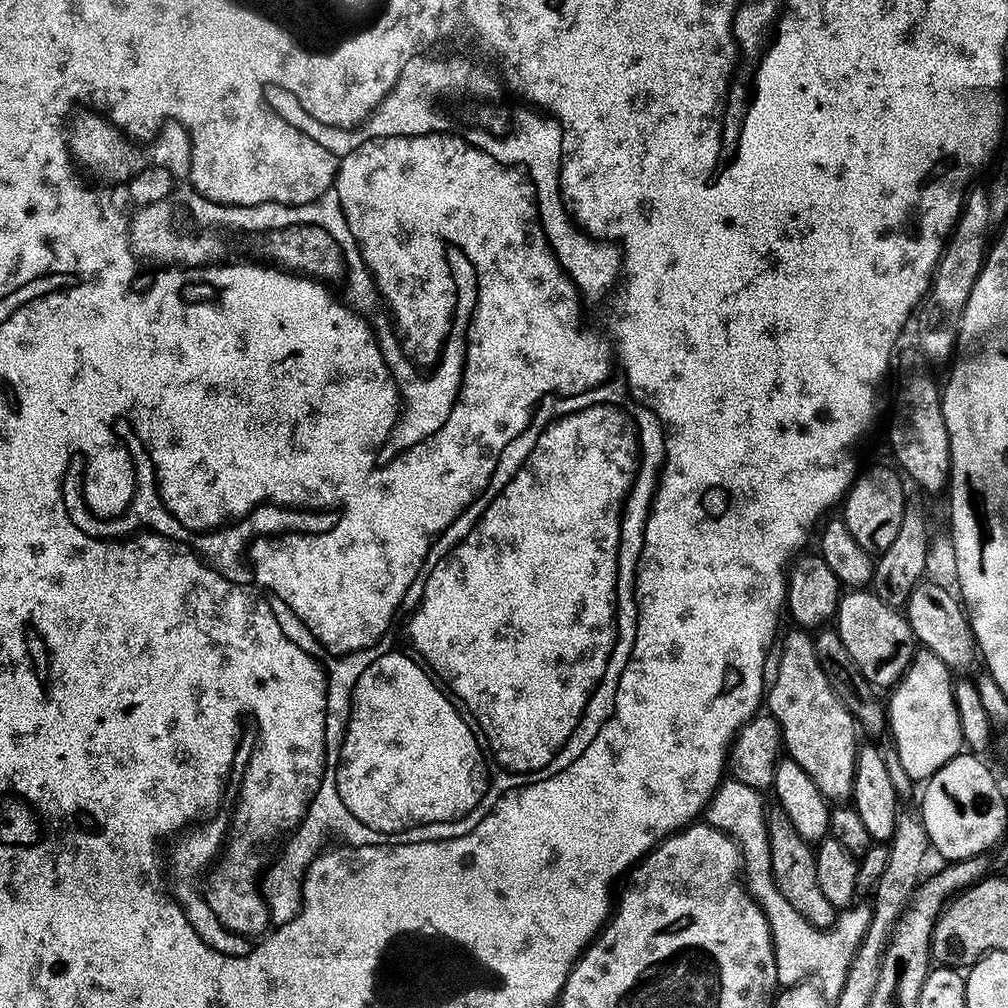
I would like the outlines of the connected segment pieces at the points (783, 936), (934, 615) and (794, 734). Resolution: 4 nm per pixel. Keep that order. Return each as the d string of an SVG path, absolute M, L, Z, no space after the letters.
M733 778L721 779L716 791L708 799L708 807L702 813L703 819L719 832L732 837L740 847L742 876L748 885L748 891L755 897L756 903L768 919L768 928L772 932L772 949L776 951L779 967L797 968L804 975L801 977L813 978L825 1003L833 1004L843 990L847 970L868 927L869 913L846 908L837 915L831 926L815 928L807 918L798 914L798 910L794 910L794 906L790 906L790 902L774 882L770 866L770 842L764 821L766 803L764 804L762 797L762 792L754 786Z
M919 581L911 588L904 604L904 613L911 626L913 637L927 651L943 660L950 670L968 668L976 656L975 636L968 615L961 601L942 586L934 582Z
M795 630L796 632L783 633L784 649L780 652L780 661L776 664L776 677L771 677L766 688L766 708L777 720L782 736L782 748L787 759L798 762L810 778L814 778L814 786L824 795L829 802L844 802L851 797L852 783L855 776L856 755L858 741L856 732L858 725L855 716L840 701L839 694L832 689L828 676L822 670L822 666L815 657L812 649L813 637L807 631Z

